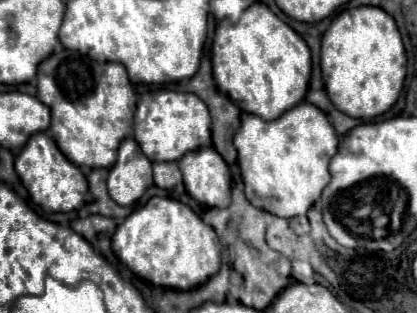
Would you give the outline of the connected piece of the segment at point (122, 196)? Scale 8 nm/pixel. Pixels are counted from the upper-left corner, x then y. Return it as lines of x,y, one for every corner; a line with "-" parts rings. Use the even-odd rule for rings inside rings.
132,138
124,140
118,150
118,160
110,168
108,176
108,192
112,200
120,206
130,206
140,200
152,184
150,160
142,154
142,150
138,150
138,144

